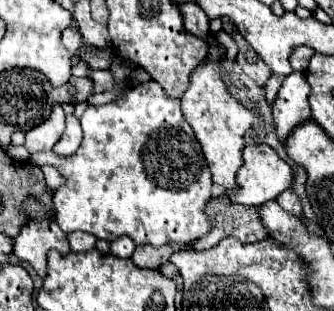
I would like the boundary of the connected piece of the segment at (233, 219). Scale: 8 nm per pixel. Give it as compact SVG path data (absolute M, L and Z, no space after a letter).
M217 196L207 204L207 214L211 214L215 230L193 242L195 250L207 250L225 236L235 236L241 242L259 242L269 236L269 230L265 230L259 218L259 208L255 206L235 206L227 202L225 196Z

